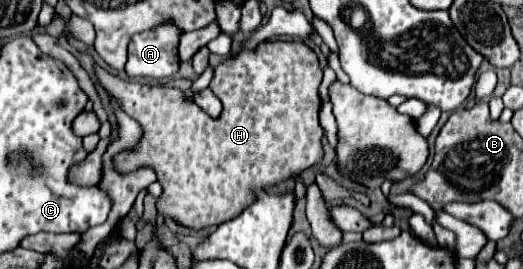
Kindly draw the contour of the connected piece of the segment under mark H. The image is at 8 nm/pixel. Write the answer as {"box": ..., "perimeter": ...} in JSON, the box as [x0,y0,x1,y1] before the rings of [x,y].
{"box":[96,40,322,230],"perimeter":[[[268,40],[262,42],[256,52],[240,52],[240,56],[224,60],[220,66],[216,66],[212,92],[224,104],[218,120],[202,112],[194,102],[186,98],[182,90],[122,80],[100,66],[96,66],[96,76],[100,78],[102,86],[108,88],[108,92],[116,100],[120,100],[124,112],[138,120],[144,128],[140,150],[116,156],[118,170],[124,172],[136,170],[136,166],[152,166],[158,174],[158,182],[164,186],[164,194],[158,198],[158,212],[176,218],[182,226],[202,230],[228,222],[252,202],[254,190],[270,188],[284,178],[290,178],[296,172],[302,172],[322,162],[322,128],[318,122],[318,112],[322,104],[318,94],[322,68],[314,50],[310,50],[304,42]]]}

